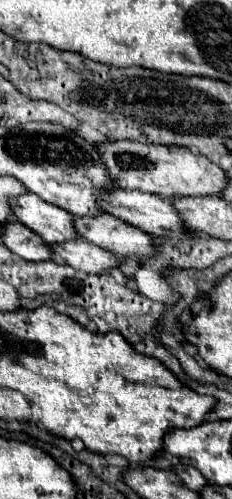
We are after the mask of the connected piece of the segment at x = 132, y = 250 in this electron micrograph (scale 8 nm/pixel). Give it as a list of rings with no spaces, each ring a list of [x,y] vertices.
[[[111,214],[77,218],[75,228],[81,238],[109,250],[111,254],[117,254],[119,258],[127,256],[147,258],[153,256],[157,250],[155,238]]]

